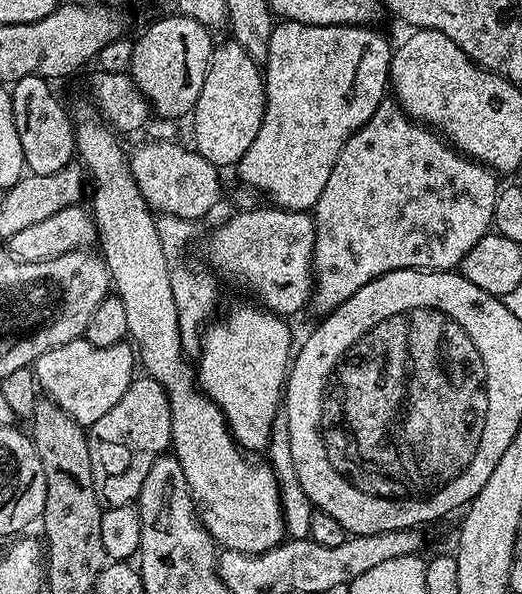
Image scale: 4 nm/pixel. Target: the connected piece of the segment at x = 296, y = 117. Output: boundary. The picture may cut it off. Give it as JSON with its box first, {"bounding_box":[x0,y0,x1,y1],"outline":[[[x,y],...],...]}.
{"bounding_box":[236,23,392,212],"outline":[[[275,23],[264,65],[264,118],[252,146],[236,165],[241,183],[261,192],[273,207],[310,212],[348,138],[382,104],[388,92],[392,44],[373,30],[352,24]]]}

